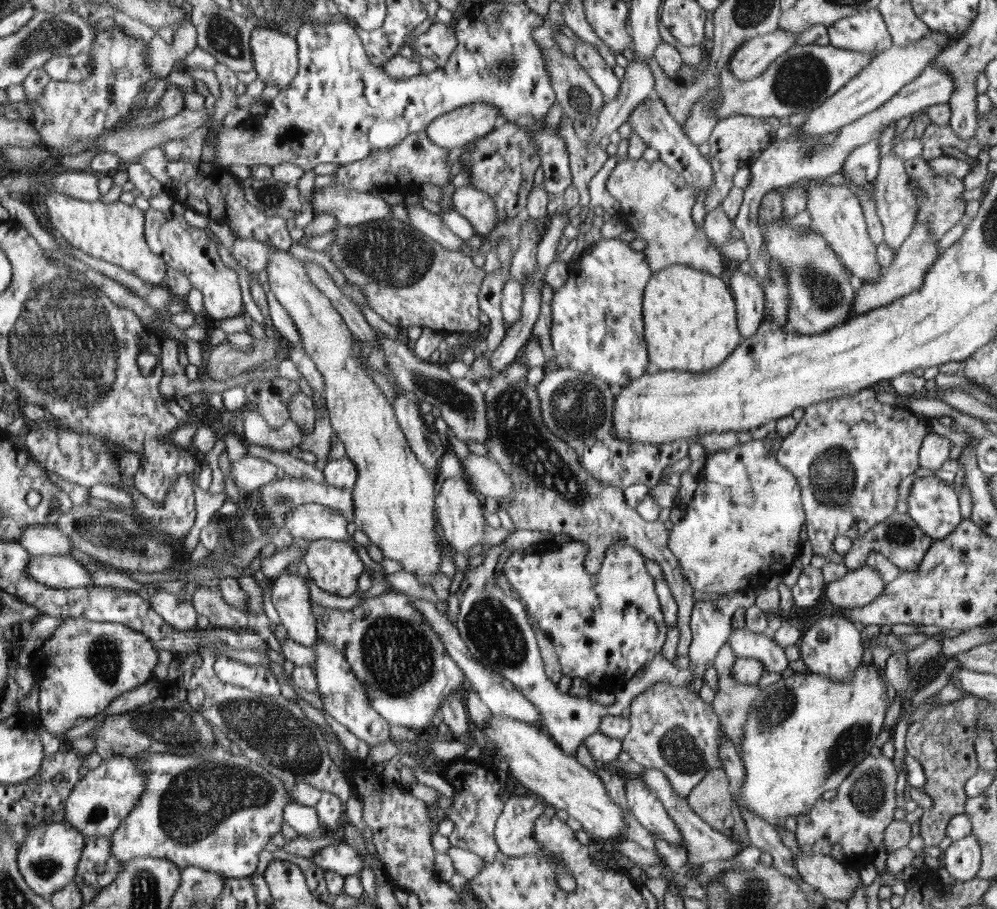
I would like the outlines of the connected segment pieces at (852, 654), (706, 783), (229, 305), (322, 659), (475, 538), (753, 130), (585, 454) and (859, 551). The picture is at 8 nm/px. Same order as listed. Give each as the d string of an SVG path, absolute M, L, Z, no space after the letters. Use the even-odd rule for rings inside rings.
M841 615L826 616L814 622L798 642L801 659L814 674L830 678L834 682L844 682L854 678L854 672L862 664L862 638L860 627Z
M723 768L708 772L686 799L692 810L714 830L740 840L743 848L751 844L746 821L732 798L729 778Z
M152 207L144 212L144 218L146 243L169 267L183 272L189 283L200 290L208 319L222 320L243 314L242 288L237 274L224 265L218 253L218 243L214 242L214 238L206 230L194 228L183 216L171 211L161 212Z
M319 636L313 651L316 656L314 671L318 684L318 694L328 714L371 747L388 740L390 738L390 724L371 706L370 696L367 694L366 688L352 670L350 662L344 657L344 653L336 645L322 641Z
M464 476L454 479L441 480L441 486L438 488L440 495L436 502L436 520L441 524L446 542L460 554L467 555L470 548L478 544L486 546L496 546L504 541L512 531L503 527L500 529L492 528L486 524L482 507L482 498L474 493Z
M732 115L720 119L713 132L711 138L708 140L710 146L709 162L711 163L712 172L714 176L714 183L710 187L705 198L706 212L711 211L714 207L721 204L722 200L726 198L730 188L732 188L732 178L740 168L748 168L750 164L761 156L762 151L767 149L772 143L776 143L776 132L780 126L777 118L756 118L746 116Z
M574 368L554 370L545 373L536 387L540 396L542 418L549 430L575 448L585 470L605 486L619 487L623 491L636 484L653 488L661 480L665 467L690 454L690 445L686 439L658 445L626 443L616 439L612 428L616 390L590 372L582 374Z
M897 511L892 517L870 528L864 536L852 539L852 547L843 556L843 565L848 571L854 571L867 565L867 559L872 552L880 553L892 562L901 572L916 571L924 561L932 540L918 528L918 524L907 513L899 514Z

